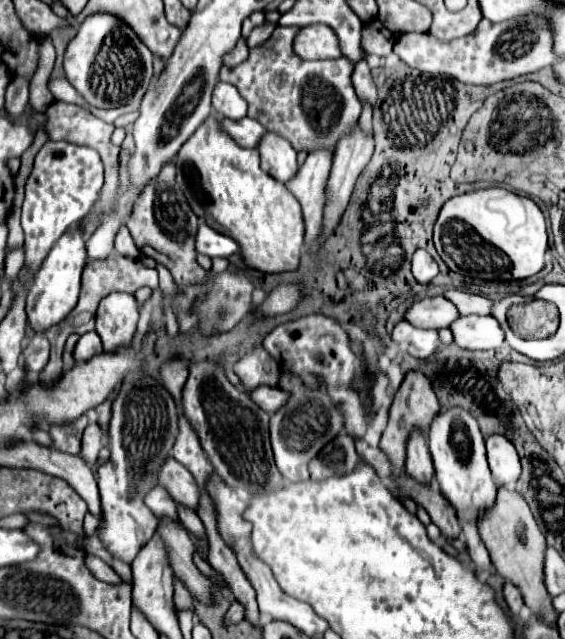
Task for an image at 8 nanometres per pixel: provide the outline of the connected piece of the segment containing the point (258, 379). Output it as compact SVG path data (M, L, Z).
M255 346L253 352L245 354L233 366L233 370L243 382L247 392L255 390L257 386L279 386L279 378L281 378L279 364L273 358L269 358L263 346Z

